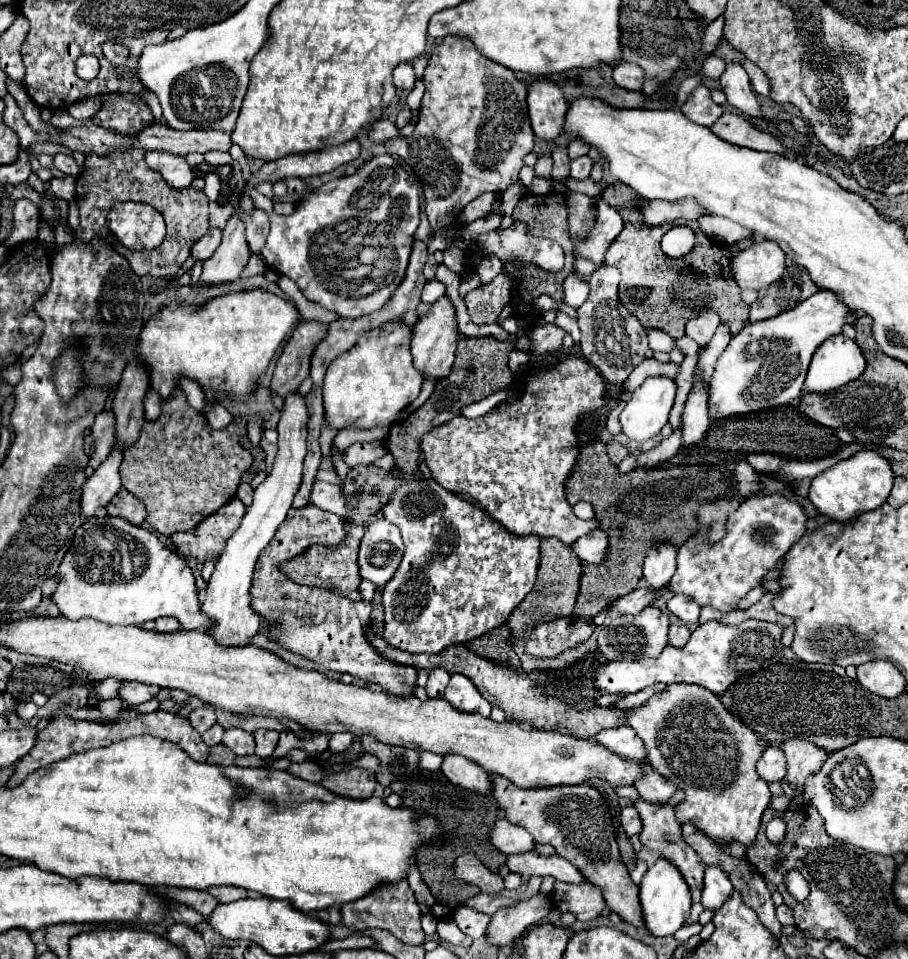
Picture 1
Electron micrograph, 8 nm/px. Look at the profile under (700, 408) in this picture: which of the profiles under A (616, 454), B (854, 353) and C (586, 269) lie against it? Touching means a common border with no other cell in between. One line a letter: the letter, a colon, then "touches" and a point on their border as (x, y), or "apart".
A: apart
B: apart
C: apart

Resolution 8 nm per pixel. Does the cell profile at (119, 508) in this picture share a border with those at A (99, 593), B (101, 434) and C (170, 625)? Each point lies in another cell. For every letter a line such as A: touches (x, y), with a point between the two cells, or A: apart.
A: touches (125, 519)
B: apart
C: apart

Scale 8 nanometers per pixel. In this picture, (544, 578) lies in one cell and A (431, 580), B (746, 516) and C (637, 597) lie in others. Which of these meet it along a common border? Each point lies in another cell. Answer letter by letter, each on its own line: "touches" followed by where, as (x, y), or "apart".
A: touches (534, 582)
B: apart
C: apart

